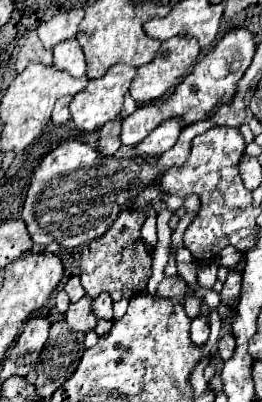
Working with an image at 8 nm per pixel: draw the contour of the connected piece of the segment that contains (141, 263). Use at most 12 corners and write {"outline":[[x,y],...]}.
{"outline":[[144,188],[102,238],[84,246],[80,280],[90,298],[146,290],[152,256],[140,228],[166,208]]}

